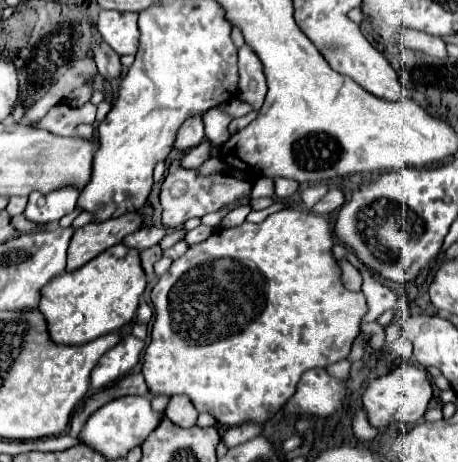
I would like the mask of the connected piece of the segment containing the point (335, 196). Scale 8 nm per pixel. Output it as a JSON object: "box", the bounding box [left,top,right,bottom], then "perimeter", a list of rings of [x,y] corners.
{"box":[311,188,345,215],"perimeter":[[[338,188],[331,189],[311,211],[313,213],[317,213],[317,215],[329,215],[329,213],[333,213],[335,209],[339,209],[341,205],[345,203],[345,195],[343,195],[343,191]]]}

